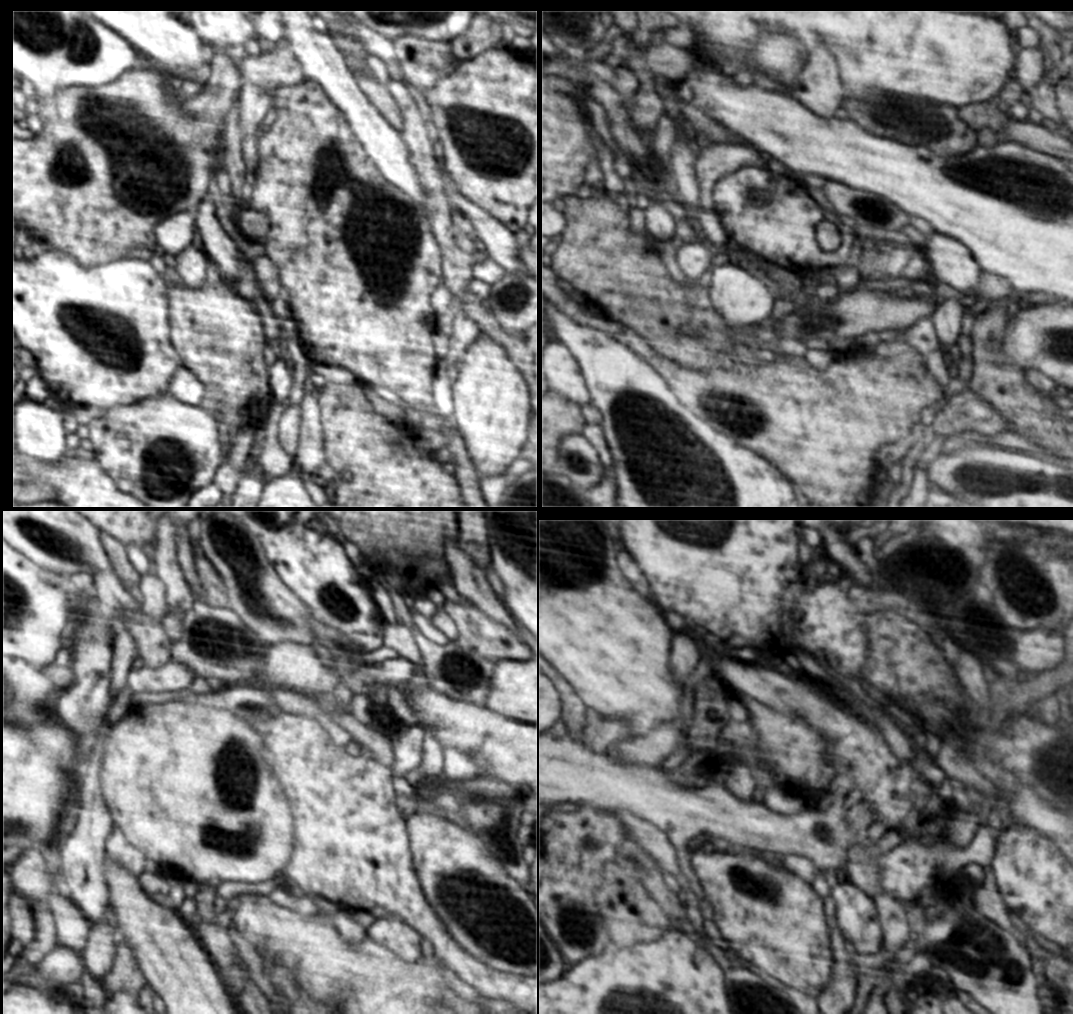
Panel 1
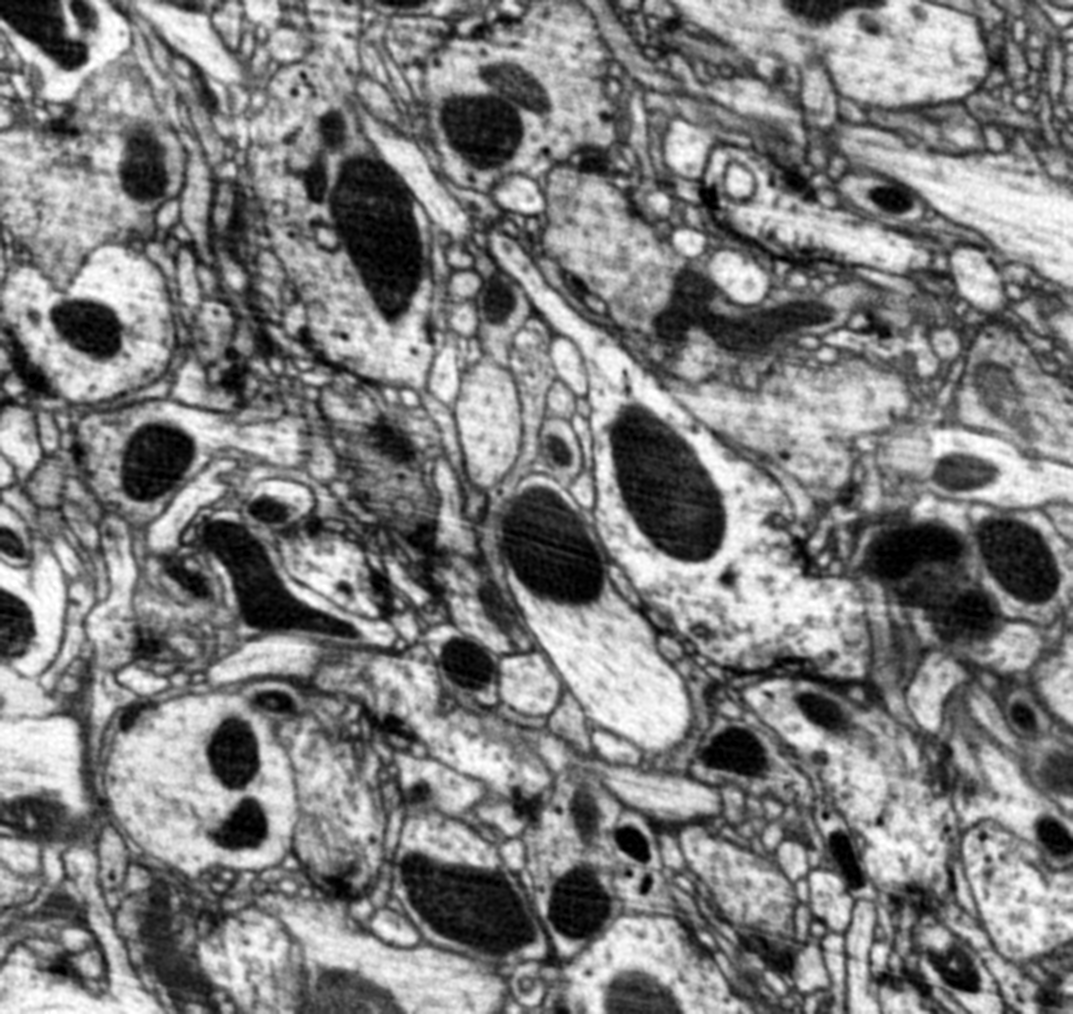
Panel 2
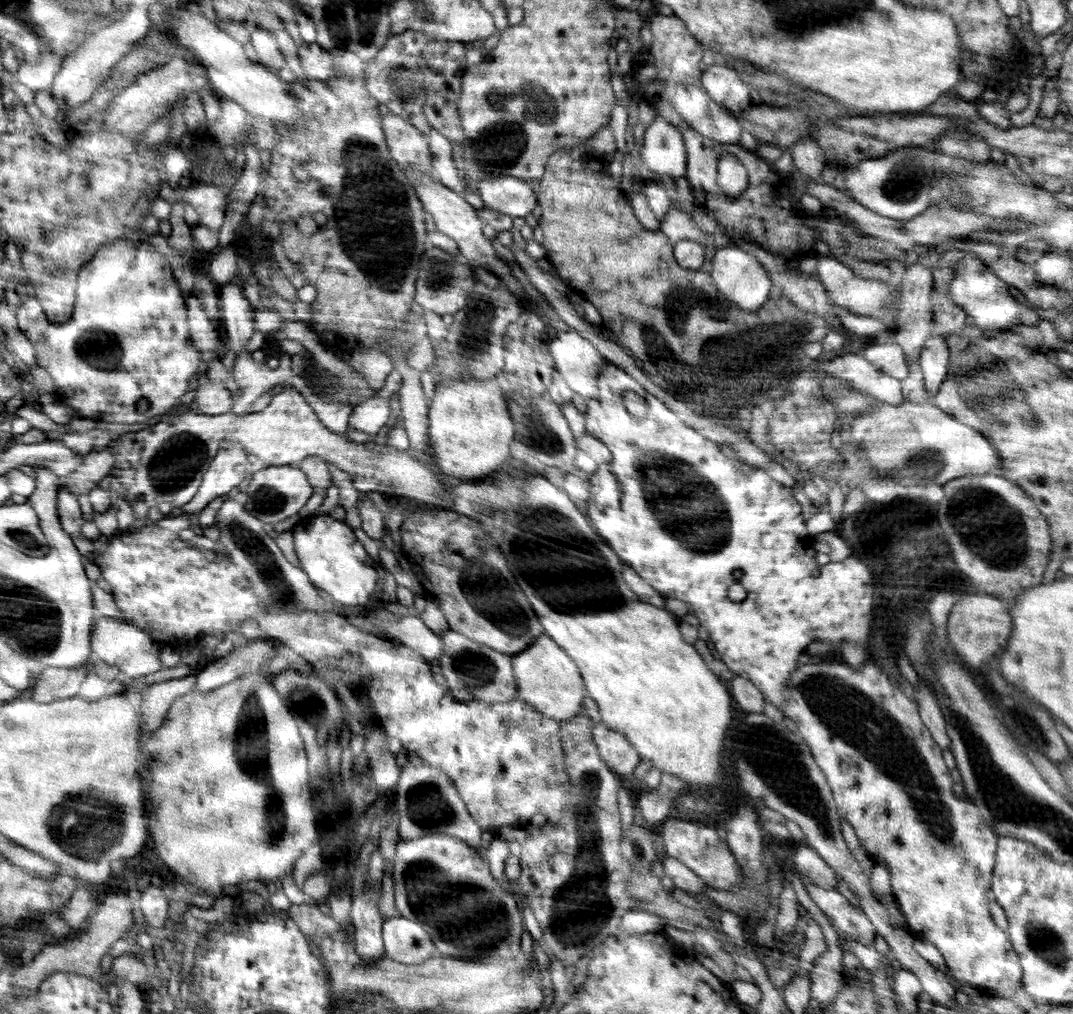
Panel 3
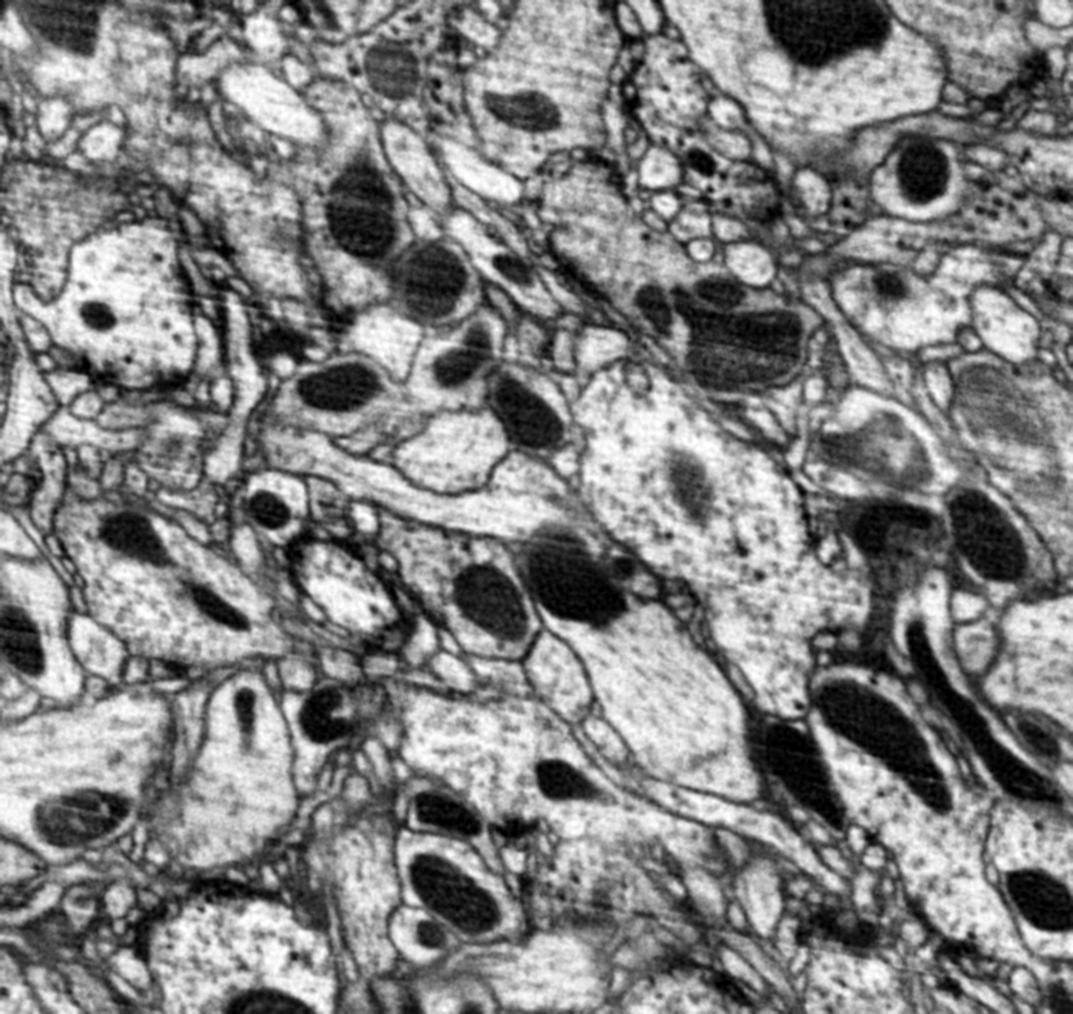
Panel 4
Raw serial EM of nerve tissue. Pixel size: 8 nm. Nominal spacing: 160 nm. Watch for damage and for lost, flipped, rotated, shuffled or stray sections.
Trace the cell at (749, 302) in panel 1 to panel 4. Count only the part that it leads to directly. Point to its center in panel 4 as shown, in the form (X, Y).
(755, 265)

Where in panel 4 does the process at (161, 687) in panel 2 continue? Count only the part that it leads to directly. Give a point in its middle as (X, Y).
(101, 652)

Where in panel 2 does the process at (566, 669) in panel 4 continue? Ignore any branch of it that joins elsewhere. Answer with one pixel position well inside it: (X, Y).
(531, 684)

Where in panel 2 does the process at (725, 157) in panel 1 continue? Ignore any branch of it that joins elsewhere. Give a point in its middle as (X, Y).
(686, 147)

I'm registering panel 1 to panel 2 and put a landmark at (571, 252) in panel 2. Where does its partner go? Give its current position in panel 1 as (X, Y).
(577, 264)

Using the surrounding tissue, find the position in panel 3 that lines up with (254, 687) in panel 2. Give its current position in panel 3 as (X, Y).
(264, 678)

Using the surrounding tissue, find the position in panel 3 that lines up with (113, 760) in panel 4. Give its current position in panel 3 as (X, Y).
(135, 757)

